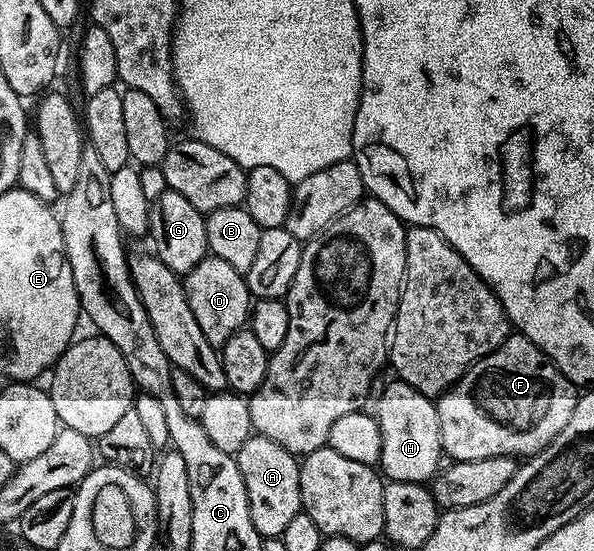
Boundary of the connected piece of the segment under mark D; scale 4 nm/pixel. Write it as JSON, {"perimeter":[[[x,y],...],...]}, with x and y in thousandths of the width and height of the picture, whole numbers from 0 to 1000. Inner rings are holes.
{"perimeter":[[[350,461],[342,474],[335,474],[335,481],[328,481],[328,488],[310,501],[308,512],[322,568],[328,568],[328,583],[335,583],[342,612],[348,612],[359,630],[370,633],[382,612],[414,592],[423,563],[423,537],[411,497],[389,488],[382,474],[369,474],[369,466]]]}

